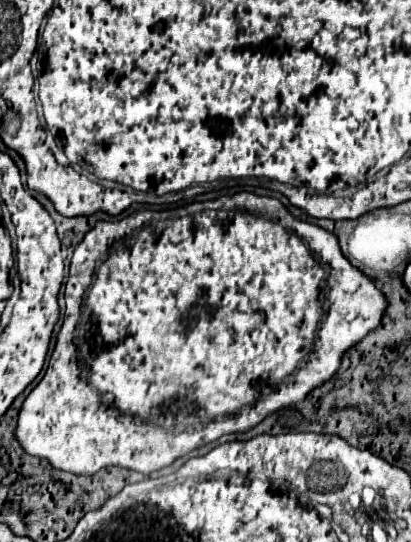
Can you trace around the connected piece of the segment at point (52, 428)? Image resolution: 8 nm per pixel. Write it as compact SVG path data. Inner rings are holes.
M240 192L240 194L236 194L236 196L221 196L221 197L219 197L219 198L217 198L217 199L213 199L213 200L208 200L208 201L205 201L205 202L192 202L192 203L189 203L189 204L187 204L187 205L184 205L184 206L181 206L181 207L177 207L177 208L175 208L175 209L171 209L171 210L169 210L169 211L168 211L168 210L164 210L164 211L161 211L161 213L162 213L162 214L163 214L163 218L162 218L162 216L160 216L160 220L156 220L156 222L150 222L150 218L158 218L158 214L154 214L154 212L136 212L136 214L132 214L132 216L128 216L128 218L124 218L124 220L120 220L120 222L98 222L98 224L96 224L96 228L92 228L92 230L90 230L90 232L88 232L88 234L86 234L86 236L84 236L84 240L82 240L82 242L80 242L80 244L78 244L78 248L76 248L76 250L74 250L74 256L72 256L72 264L70 264L70 276L68 276L68 284L65 284L65 294L64 294L64 297L65 297L65 303L66 303L66 311L65 311L65 315L66 315L66 318L64 318L64 324L62 324L62 330L60 330L60 334L58 334L58 342L56 342L56 350L54 350L54 354L52 354L52 358L50 358L50 364L48 364L48 370L46 370L46 374L44 374L44 378L42 378L42 380L40 380L40 384L38 384L38 386L36 386L36 388L34 388L34 390L32 390L32 392L30 392L30 394L28 394L28 398L26 398L26 402L24 402L24 406L22 406L22 410L20 410L20 416L18 416L18 428L16 428L16 438L18 438L18 442L20 442L20 444L22 444L22 448L24 448L24 450L26 450L26 452L28 452L28 454L34 454L34 456L40 456L40 458L46 458L46 460L48 460L48 462L50 462L50 464L52 464L52 466L54 466L54 468L58 468L58 470L66 470L66 472L72 472L72 474L84 474L84 476L90 476L90 474L96 474L96 472L98 472L98 470L100 470L100 468L104 468L104 466L120 466L120 468L130 468L130 470L136 470L136 472L142 472L142 474L150 474L150 472L154 472L154 470L160 470L160 468L164 468L164 466L168 466L168 464L172 464L172 462L174 462L174 460L176 460L176 458L178 458L178 456L182 456L182 454L186 454L186 452L190 452L190 450L194 450L194 448L198 448L198 446L204 446L204 444L208 444L208 442L212 442L212 440L218 440L218 438L220 438L220 436L224 436L224 434L232 434L232 432L246 432L246 430L250 430L250 428L252 428L252 426L256 426L256 424L258 424L258 422L262 422L262 418L266 418L266 416L268 416L268 414L272 414L272 412L274 412L274 410L278 410L278 408L284 408L284 406L290 406L290 404L296 404L296 402L300 402L300 400L302 400L302 398L306 398L306 394L308 394L308 392L310 392L310 390L312 390L312 388L314 388L314 386L320 386L320 384L322 384L322 382L324 382L324 380L326 380L326 378L330 378L330 374L336 374L336 370L338 370L338 366L340 366L340 360L342 360L342 354L346 354L346 350L350 350L350 346L354 346L354 342L358 342L358 340L362 340L362 338L364 338L364 336L366 336L366 334L368 334L368 332L370 332L370 330L374 330L374 326L378 326L378 322L380 322L380 318L382 318L382 310L386 310L386 298L384 298L384 294L382 294L382 292L380 292L380 290L378 290L378 288L376 288L376 286L374 286L374 282L370 282L370 280L368 280L368 278L366 278L366 276L364 276L364 274L362 274L362 272L358 272L358 270L356 270L356 268L354 268L354 266L350 266L350 262L348 262L348 260L346 260L346 258L342 258L342 252L340 252L340 246L338 246L338 240L336 240L336 236L334 236L334 234L330 234L330 232L326 232L326 230L322 230L322 228L318 228L318 226L314 226L314 224L308 224L308 222L300 222L300 220L296 220L296 218L294 218L294 216L292 216L292 214L290 214L290 212L286 212L286 208L284 208L284 206L282 206L282 204L280 204L280 202L278 202L278 200L276 200L276 198L268 198L268 196L256 196L256 194L250 194L250 192ZM310 252L314 252L314 256L316 256L316 258L318 258L318 260L320 260L320 262L324 262L324 264L326 264L326 266L328 266L328 268L330 268L330 274L328 274L328 282L326 282L326 268L324 268L324 266L322 266L322 264L320 264L320 262L314 262L314 256L312 256L312 254L310 254ZM100 254L102 254L102 256L106 256L106 262L102 262L102 264L100 264ZM326 284L328 284L328 288L330 288L330 290L328 290L328 300L330 300L330 310L328 310L328 312L326 312L326 316L322 316L322 306L324 306L324 304L326 304L326 290L324 290L324 288L326 288ZM78 362L82 362L82 370L90 370L90 380L86 380L86 378L84 378L84 376L82 376L82 372L80 372L80 364L78 364ZM288 376L290 376L290 380L286 380L286 382L282 382L282 386L278 386L278 390L276 390L276 391L275 391L275 392L273 392L273 393L272 393L272 394L268 394L268 395L264 395L264 396L262 396L262 392L264 392L264 390L266 390L266 388L274 388L274 386L276 386L276 382L280 382L280 380L284 380L284 378L288 378ZM226 414L236 414L236 420L214 420L214 418L222 418L222 416L226 416Z

